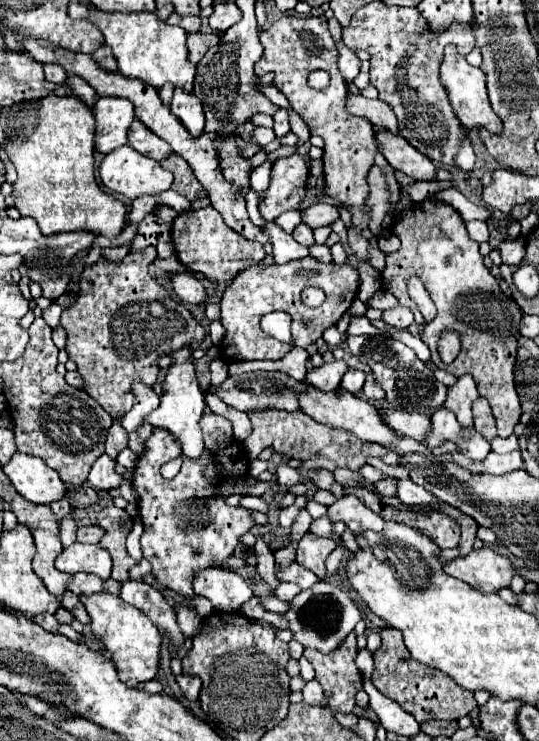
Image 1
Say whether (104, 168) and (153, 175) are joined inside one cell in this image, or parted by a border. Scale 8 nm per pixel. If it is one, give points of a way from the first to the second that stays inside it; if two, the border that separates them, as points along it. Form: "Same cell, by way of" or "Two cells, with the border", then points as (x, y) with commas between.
Same cell, by way of (129, 170)

